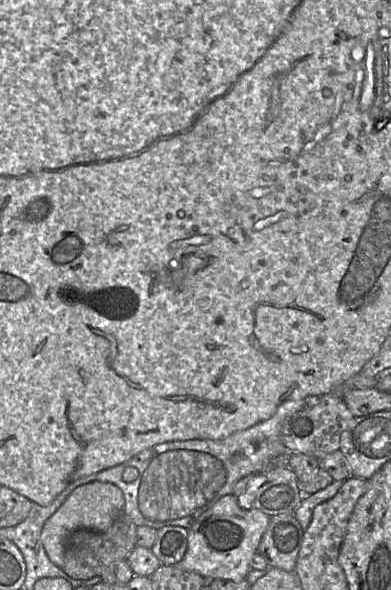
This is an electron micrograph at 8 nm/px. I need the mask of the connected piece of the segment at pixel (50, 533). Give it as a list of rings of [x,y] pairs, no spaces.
[[[90,482],[76,488],[62,506],[45,522],[41,542],[50,561],[63,568],[66,543],[79,529],[106,531],[124,512],[124,495],[119,487],[108,482]]]

